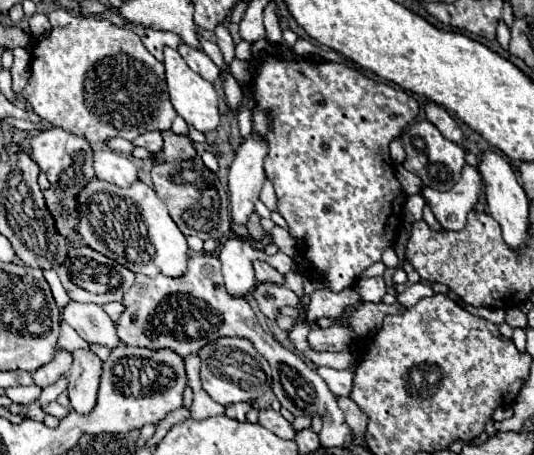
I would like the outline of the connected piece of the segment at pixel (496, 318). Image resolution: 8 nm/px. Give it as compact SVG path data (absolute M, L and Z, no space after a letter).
M465 305L473 315L479 315L479 317L485 317L487 321L495 323L495 325L501 325L505 321L505 311L503 309L485 309L485 307L471 307L471 305Z

